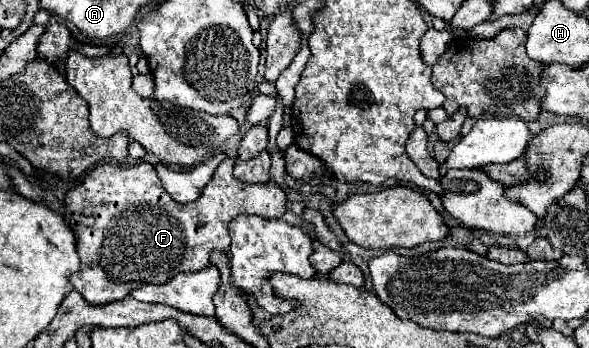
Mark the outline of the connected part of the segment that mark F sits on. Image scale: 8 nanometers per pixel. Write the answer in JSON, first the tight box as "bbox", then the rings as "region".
{"bbox":[66,158,288,306],"region":[[[232,158],[222,160],[210,184],[202,190],[202,196],[190,204],[174,202],[162,188],[156,170],[148,162],[140,162],[130,168],[100,164],[90,170],[74,190],[66,194],[66,218],[70,228],[74,228],[76,250],[80,256],[80,270],[70,276],[70,282],[92,306],[118,302],[126,298],[130,290],[144,284],[164,284],[178,272],[198,272],[210,266],[212,250],[228,250],[228,226],[238,214],[282,218],[286,210],[288,196],[278,184],[242,184],[240,180],[234,180]]]}

